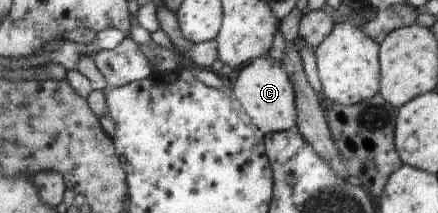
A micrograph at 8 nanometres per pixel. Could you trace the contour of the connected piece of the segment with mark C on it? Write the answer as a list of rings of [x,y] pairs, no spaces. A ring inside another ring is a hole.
[[[266,55],[261,59],[245,64],[237,80],[231,85],[232,95],[244,106],[255,123],[265,135],[284,132],[296,125],[299,112],[296,110],[296,93],[293,93],[291,77],[287,77],[282,61]]]

